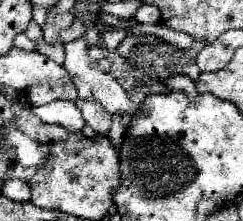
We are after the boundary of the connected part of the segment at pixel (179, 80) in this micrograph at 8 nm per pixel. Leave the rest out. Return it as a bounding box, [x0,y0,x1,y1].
[163,75,197,99]

